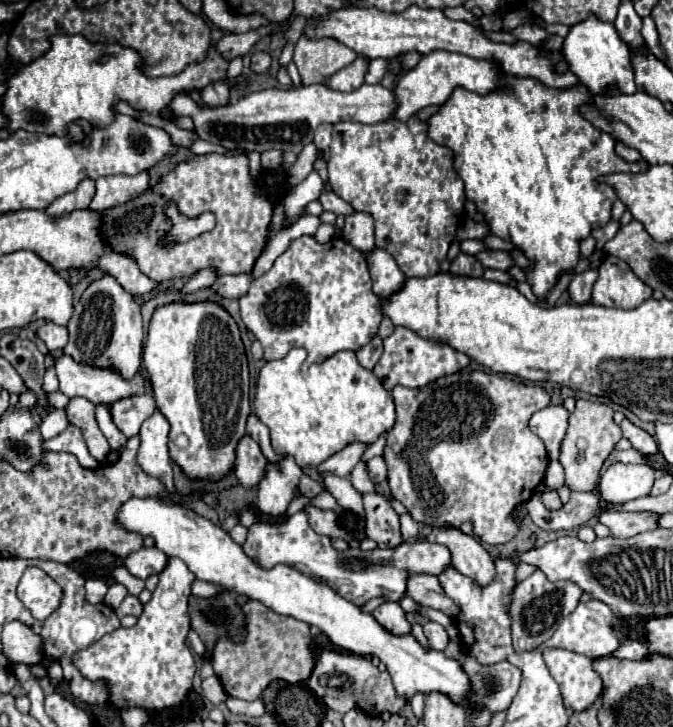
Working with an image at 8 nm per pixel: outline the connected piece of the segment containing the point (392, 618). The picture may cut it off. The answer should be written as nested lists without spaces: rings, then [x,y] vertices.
[[[382,603],[372,617],[384,625],[384,629],[388,629],[388,633],[396,633],[396,635],[404,635],[404,633],[412,633],[412,625],[406,619],[404,609],[398,603]]]

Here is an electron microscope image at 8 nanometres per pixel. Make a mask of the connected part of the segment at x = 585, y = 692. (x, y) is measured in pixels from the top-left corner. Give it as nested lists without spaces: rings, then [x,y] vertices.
[[[544,649],[544,661],[560,685],[568,711],[584,711],[602,695],[602,679],[592,669],[590,657],[566,649]]]

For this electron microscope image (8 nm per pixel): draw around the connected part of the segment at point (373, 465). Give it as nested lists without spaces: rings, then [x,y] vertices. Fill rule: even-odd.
[[[384,457],[370,459],[370,479],[378,491],[382,491],[386,487],[386,473],[388,473],[388,469],[384,463]]]

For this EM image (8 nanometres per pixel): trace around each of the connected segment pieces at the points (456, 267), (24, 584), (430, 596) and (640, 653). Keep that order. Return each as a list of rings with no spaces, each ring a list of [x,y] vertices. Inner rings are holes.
[[[460,253],[452,265],[450,265],[450,273],[456,275],[466,275],[466,277],[482,277],[484,267],[478,263],[478,259],[474,255],[464,255]]]
[[[28,567],[24,571],[16,594],[38,620],[46,619],[62,601],[60,585],[38,567]]]
[[[412,575],[408,579],[408,597],[424,607],[432,607],[448,617],[456,617],[456,601],[444,593],[440,581],[432,575]]]
[[[628,639],[612,655],[620,657],[620,659],[644,659],[648,655],[648,645],[646,645],[646,641],[640,641],[640,639]]]

